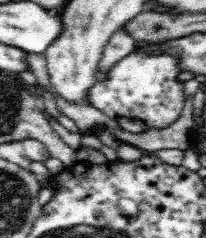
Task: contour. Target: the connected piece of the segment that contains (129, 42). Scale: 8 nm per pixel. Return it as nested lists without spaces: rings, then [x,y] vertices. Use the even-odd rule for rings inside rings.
[[[123,28],[117,30],[104,47],[99,68],[97,68],[97,73],[95,73],[95,84],[104,82],[115,65],[121,63],[121,59],[125,59],[133,53],[136,45],[137,42]]]

